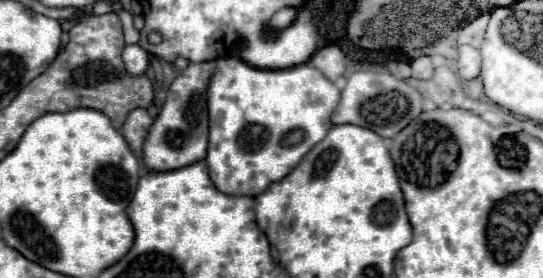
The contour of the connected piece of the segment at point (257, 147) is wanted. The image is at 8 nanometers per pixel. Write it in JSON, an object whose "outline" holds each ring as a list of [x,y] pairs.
{"outline":[[[226,57],[218,59],[208,83],[208,173],[218,191],[226,195],[256,197],[270,183],[284,179],[298,161],[328,133],[328,117],[340,101],[340,89],[328,81],[318,69],[302,63],[286,69],[260,69]]]}

